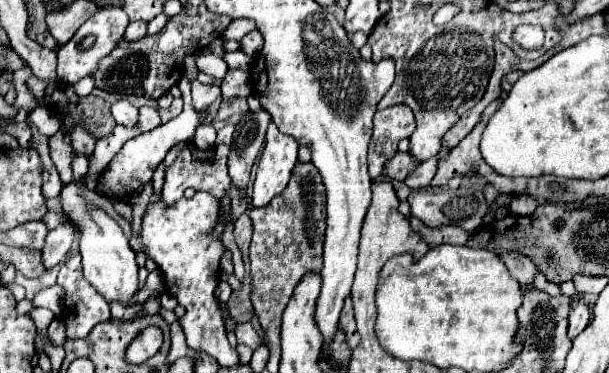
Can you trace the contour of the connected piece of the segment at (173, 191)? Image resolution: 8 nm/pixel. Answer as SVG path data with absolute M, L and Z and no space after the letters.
M194 144L186 146L178 160L168 168L166 172L166 178L164 178L164 188L162 188L162 198L164 198L164 204L166 206L172 206L172 202L178 202L184 194L184 190L188 186L194 186L196 190L206 190L210 192L212 196L216 198L222 198L224 192L230 194L232 198L232 218L236 220L244 210L246 210L246 196L242 196L232 184L230 184L230 176L228 176L228 170L226 170L226 160L228 160L228 146L212 146L212 148L206 148L206 150L200 150L196 148Z

